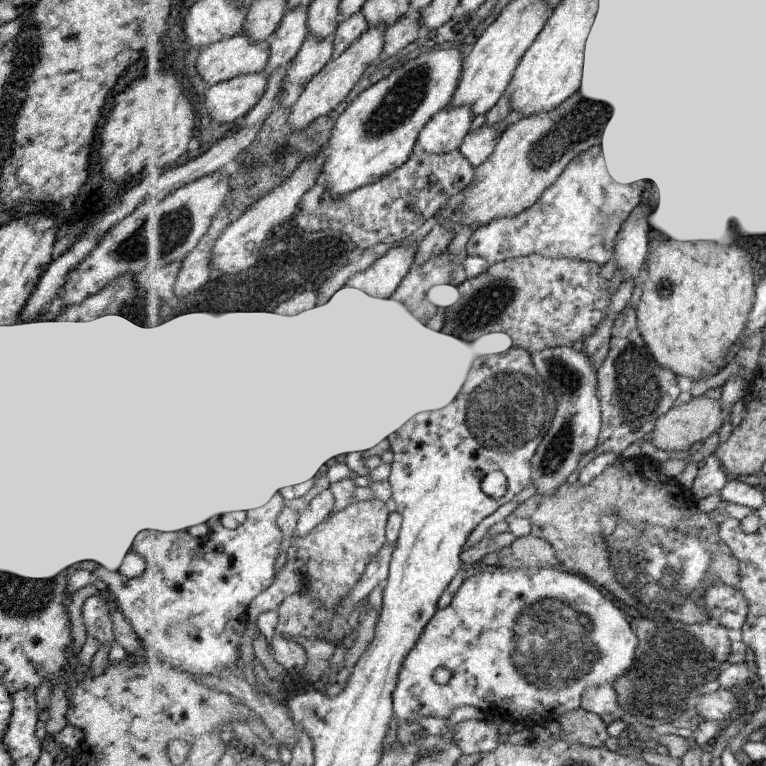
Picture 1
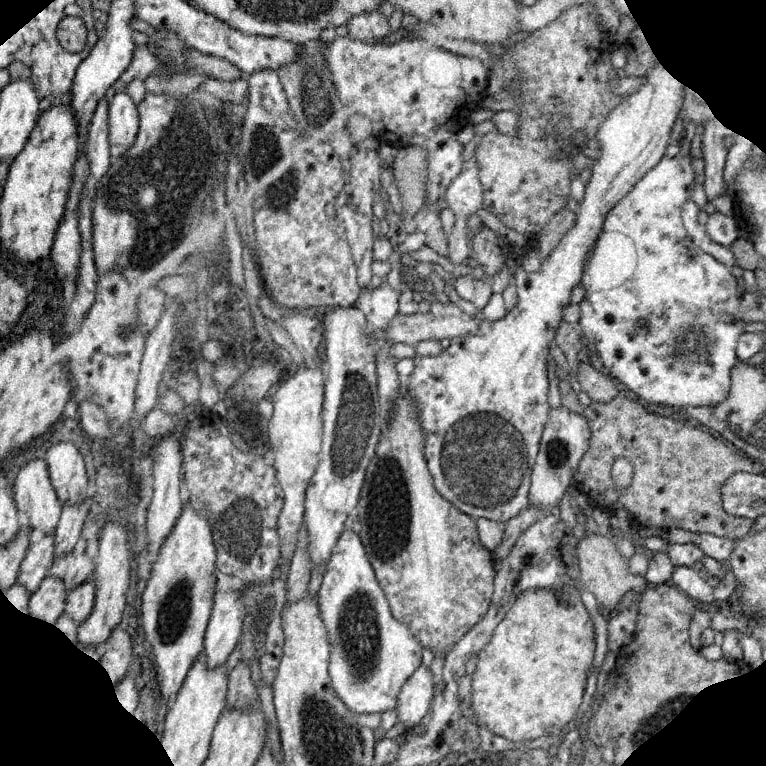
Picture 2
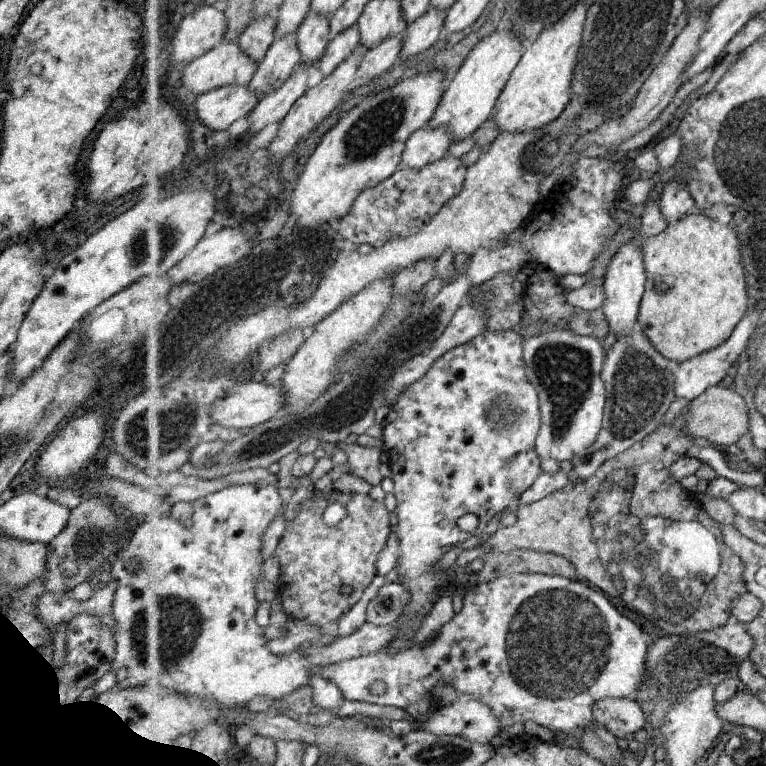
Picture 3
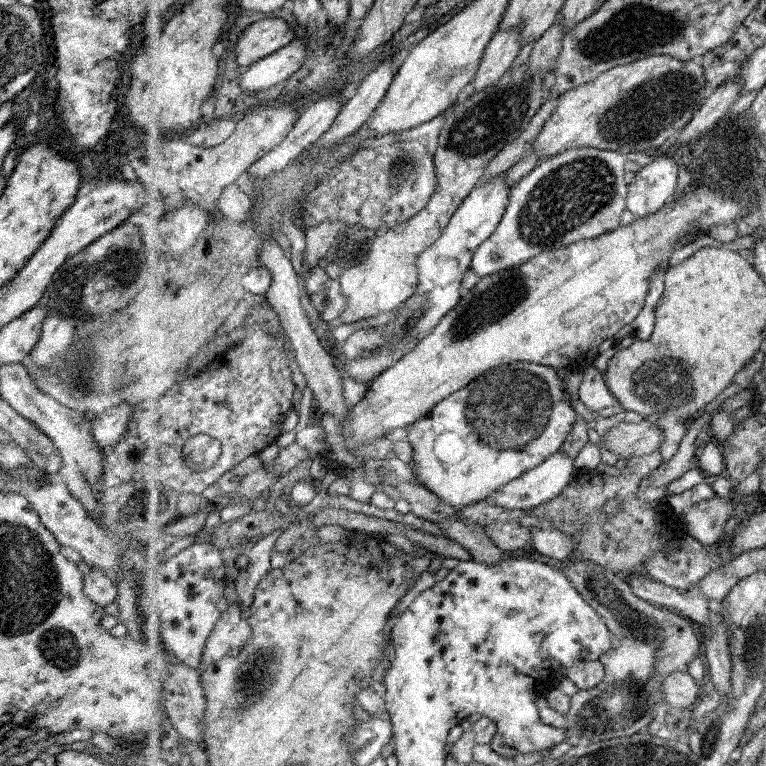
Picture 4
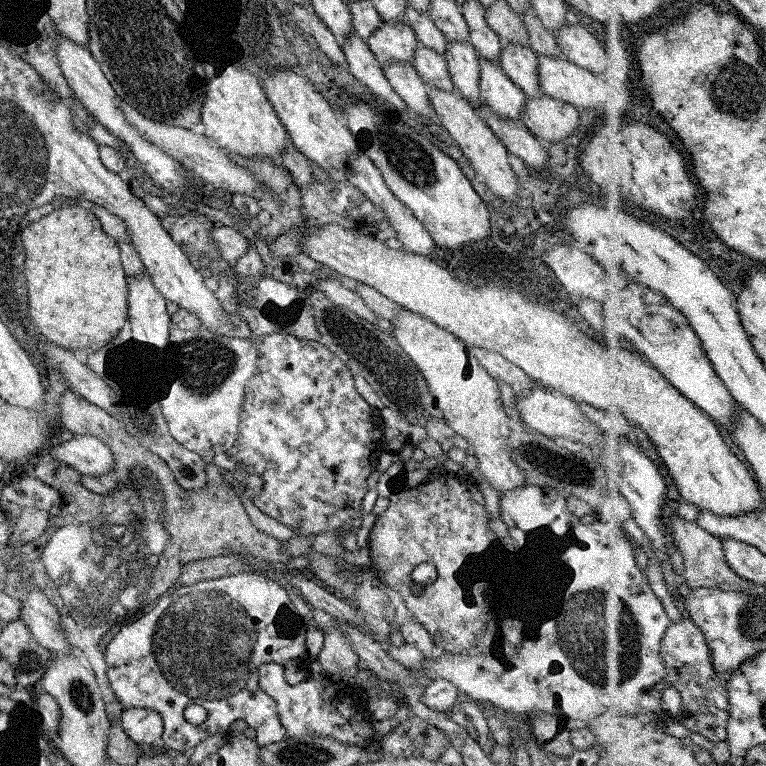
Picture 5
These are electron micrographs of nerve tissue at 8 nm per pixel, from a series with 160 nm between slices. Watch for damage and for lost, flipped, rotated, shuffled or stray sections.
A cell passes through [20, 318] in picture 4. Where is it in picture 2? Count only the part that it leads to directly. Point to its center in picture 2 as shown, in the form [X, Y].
[123, 121]

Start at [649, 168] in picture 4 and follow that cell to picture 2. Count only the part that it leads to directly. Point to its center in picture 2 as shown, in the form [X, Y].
[415, 703]

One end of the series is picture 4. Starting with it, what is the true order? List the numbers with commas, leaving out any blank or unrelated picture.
4, 2, 1, 3, 5

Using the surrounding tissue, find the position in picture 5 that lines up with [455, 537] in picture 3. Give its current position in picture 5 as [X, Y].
[310, 537]

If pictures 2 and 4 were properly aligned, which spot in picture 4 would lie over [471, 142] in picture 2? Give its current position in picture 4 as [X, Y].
[256, 606]

